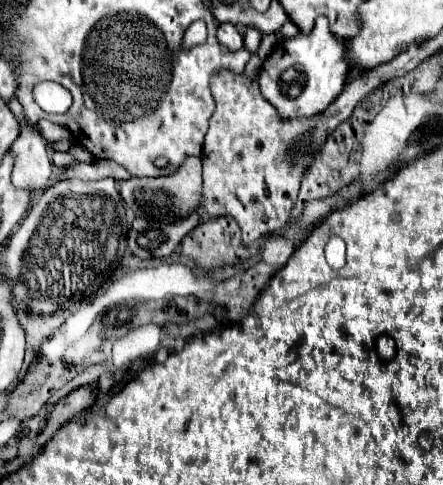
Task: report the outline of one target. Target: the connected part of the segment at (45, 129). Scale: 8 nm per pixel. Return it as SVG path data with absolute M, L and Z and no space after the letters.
M40 121L38 125L38 131L48 139L48 141L54 141L54 139L60 139L60 137L68 137L68 139L72 139L72 133L66 129L66 127L60 127L60 125L56 125L56 123L50 123L50 121Z

